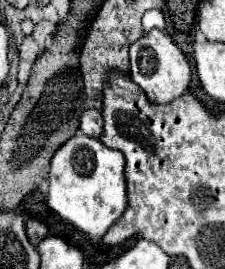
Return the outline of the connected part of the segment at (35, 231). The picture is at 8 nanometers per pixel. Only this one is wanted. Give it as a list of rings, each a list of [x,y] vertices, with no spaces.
[[[29,218],[26,221],[26,233],[32,245],[37,246],[48,235],[48,227],[36,218]]]

